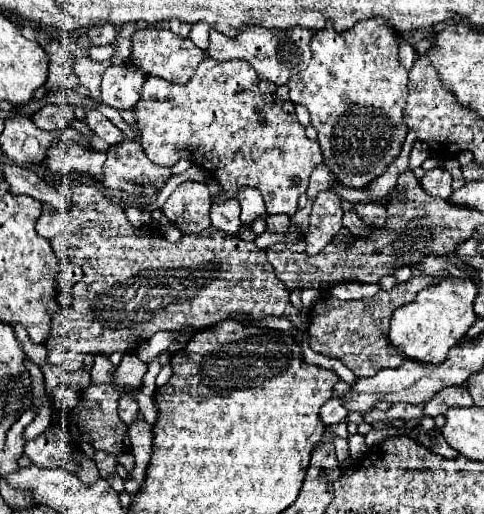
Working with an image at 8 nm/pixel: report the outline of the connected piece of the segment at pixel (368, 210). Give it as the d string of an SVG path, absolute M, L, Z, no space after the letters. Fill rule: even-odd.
M360 202L354 204L354 212L368 224L368 226L384 226L386 220L386 208L376 202Z

